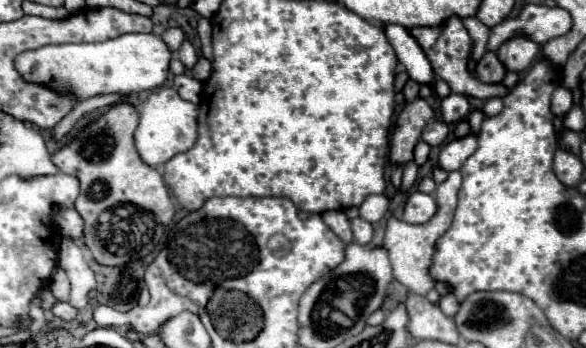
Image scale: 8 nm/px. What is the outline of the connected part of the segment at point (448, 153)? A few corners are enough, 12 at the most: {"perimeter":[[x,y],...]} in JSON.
{"perimeter":[[473,133],[453,139],[439,153],[439,167],[457,171],[477,149]]}

